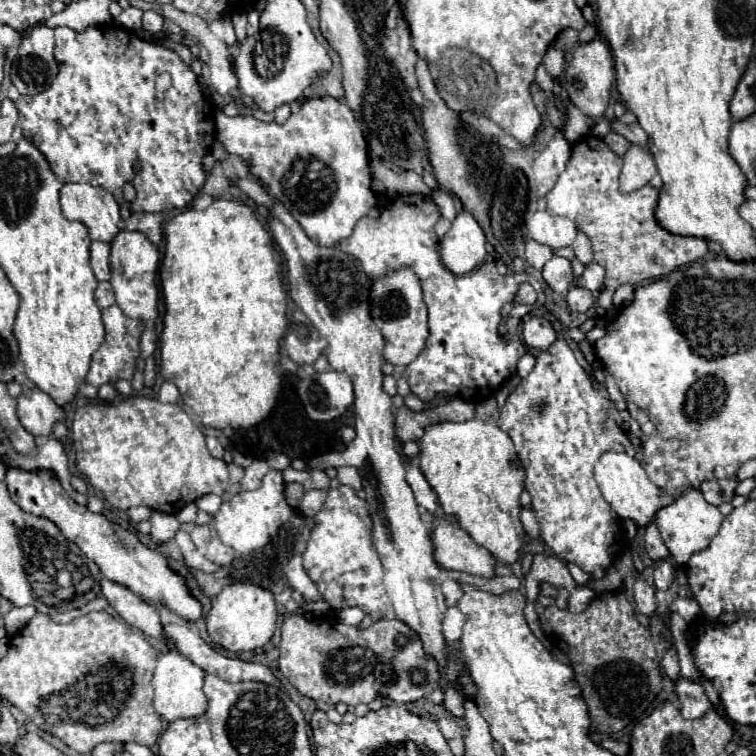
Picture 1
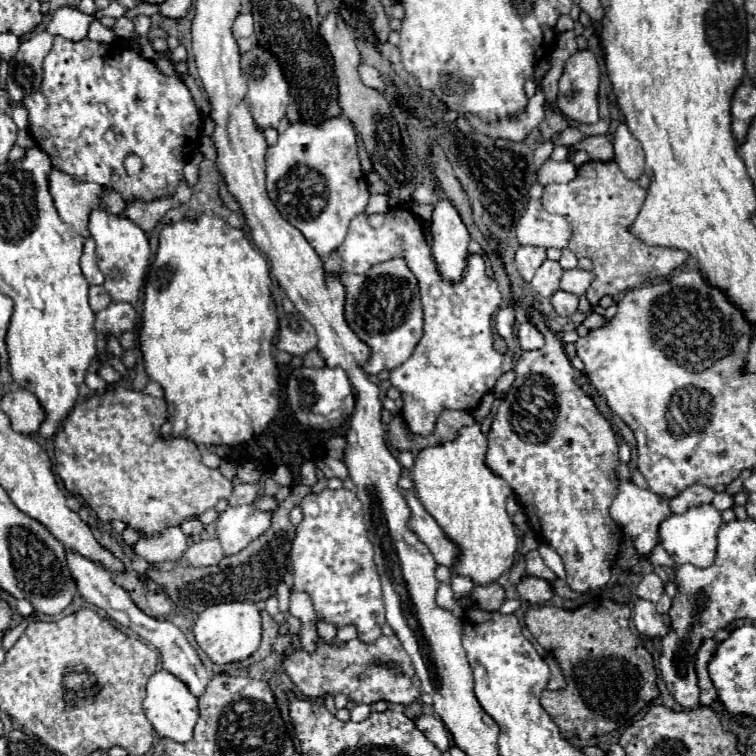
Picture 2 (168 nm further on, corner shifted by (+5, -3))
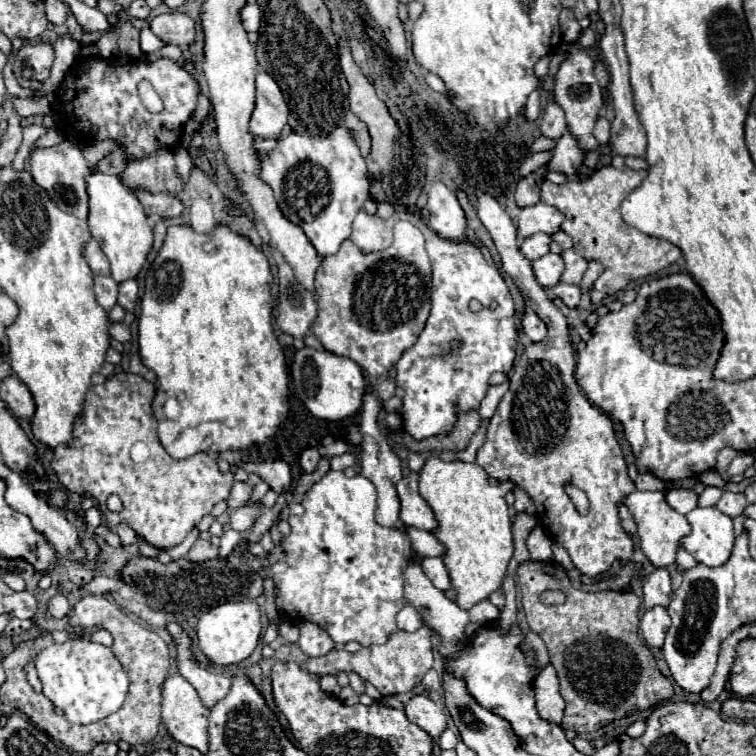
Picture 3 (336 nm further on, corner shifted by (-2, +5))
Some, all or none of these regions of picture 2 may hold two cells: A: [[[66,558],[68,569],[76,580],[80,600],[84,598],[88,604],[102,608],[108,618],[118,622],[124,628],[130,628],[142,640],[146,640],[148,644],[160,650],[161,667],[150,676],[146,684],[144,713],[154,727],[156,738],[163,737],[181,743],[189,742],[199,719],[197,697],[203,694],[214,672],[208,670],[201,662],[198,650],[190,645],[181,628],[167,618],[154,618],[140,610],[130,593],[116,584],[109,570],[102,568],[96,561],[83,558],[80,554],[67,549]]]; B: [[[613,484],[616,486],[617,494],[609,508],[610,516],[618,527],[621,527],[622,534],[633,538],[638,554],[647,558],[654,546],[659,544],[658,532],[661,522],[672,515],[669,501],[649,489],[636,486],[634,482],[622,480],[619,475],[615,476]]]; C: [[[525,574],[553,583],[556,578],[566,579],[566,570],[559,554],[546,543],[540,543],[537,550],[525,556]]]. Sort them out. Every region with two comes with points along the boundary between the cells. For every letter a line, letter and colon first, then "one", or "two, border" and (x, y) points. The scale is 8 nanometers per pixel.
A: two, border (161, 667), (175, 675), (197, 696)
B: one
C: two, border (537, 550), (545, 565), (557, 577)

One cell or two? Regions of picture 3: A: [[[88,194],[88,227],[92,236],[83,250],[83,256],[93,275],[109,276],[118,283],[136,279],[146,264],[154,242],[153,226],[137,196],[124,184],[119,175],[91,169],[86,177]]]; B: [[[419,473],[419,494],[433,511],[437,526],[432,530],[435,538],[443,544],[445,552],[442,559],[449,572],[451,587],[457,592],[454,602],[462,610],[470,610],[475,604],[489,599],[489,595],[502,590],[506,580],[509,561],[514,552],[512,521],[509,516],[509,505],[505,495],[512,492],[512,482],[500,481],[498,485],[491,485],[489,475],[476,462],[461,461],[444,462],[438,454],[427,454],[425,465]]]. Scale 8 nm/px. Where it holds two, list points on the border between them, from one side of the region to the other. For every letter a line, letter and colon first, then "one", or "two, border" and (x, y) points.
A: two, border (92, 238), (100, 245), (108, 260), (112, 274)
B: one

